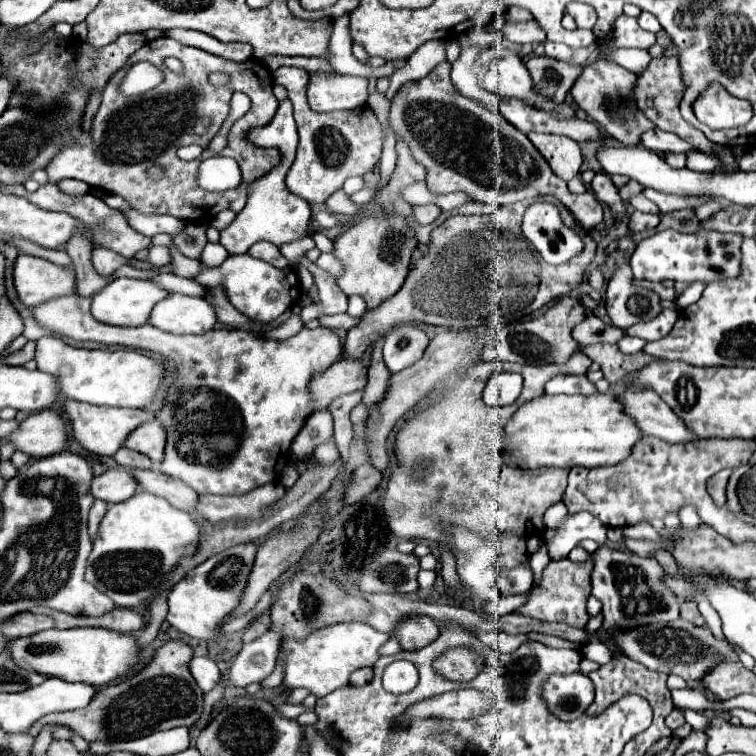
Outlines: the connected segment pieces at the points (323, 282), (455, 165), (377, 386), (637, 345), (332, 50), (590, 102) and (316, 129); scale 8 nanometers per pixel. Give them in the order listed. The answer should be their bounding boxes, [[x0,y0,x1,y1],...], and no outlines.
[[299,259,347,323],[389,61,603,231],[363,339,389,407],[617,335,645,353],[325,15,395,77],[571,59,653,147],[273,67,385,203]]

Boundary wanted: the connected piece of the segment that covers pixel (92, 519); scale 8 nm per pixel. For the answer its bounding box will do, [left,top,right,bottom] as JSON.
[89,501,107,535]

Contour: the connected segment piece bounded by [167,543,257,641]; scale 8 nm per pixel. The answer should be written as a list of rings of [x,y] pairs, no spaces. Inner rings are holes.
[[[255,543],[233,545],[209,557],[195,569],[191,569],[169,593],[167,621],[177,631],[193,639],[203,639],[203,641],[217,639],[221,635],[217,631],[217,625],[239,605],[247,575],[251,571],[251,563],[255,559],[255,551],[257,551]]]

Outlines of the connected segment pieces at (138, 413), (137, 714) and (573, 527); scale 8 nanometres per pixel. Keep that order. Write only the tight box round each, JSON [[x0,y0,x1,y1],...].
[[63,399,151,457],[29,641,203,741],[547,512,608,561]]

